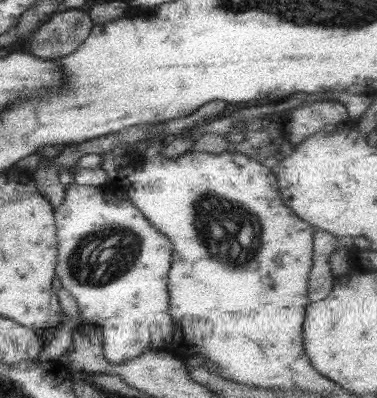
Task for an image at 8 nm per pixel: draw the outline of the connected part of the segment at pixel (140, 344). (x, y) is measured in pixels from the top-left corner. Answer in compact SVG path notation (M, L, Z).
M73 182L64 187L63 203L53 210L59 250L55 274L61 286L76 300L81 321L101 327L103 356L111 364L129 362L151 350L164 350L164 340L172 334L167 290L171 242L159 234L131 202L117 199L104 187L80 186Z

